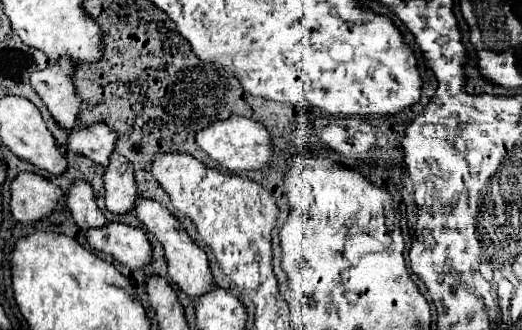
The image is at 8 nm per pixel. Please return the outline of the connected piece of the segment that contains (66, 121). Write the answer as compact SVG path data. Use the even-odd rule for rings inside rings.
M62 57L44 71L34 71L30 75L34 91L46 103L56 123L60 123L60 127L64 129L74 127L80 111L80 99L74 93L70 73L72 73L72 61Z

